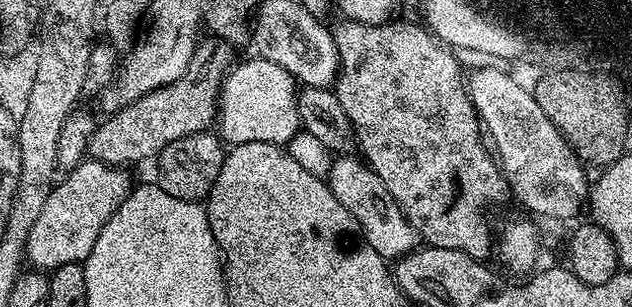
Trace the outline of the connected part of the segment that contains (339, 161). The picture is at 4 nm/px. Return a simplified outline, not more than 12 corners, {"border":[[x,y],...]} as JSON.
{"border":[[339,154],[328,182],[382,259],[419,246],[388,185]]}

